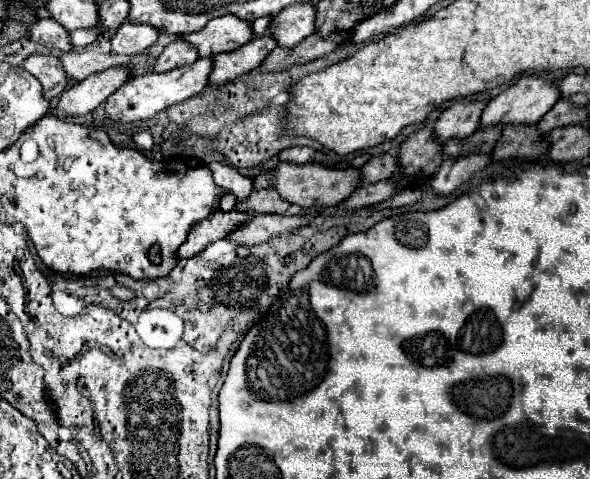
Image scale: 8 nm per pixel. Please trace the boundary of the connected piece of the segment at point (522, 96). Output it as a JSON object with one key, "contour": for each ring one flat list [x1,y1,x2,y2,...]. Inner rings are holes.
{"contour":[[524,76,514,86,496,96,482,114,480,128,492,124,534,124,560,98,558,86,552,80,538,76]]}

